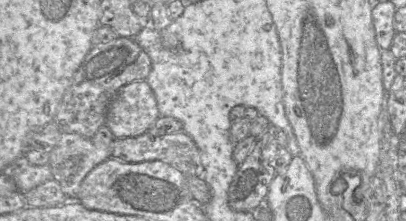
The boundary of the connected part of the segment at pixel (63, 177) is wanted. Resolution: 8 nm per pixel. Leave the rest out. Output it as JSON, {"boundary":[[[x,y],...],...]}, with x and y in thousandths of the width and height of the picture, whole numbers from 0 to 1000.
{"boundary":[[[251,570],[227,620],[207,620],[190,602],[153,602],[145,643],[121,692],[121,756],[133,814],[170,905],[190,905],[197,837],[214,787],[246,738],[273,710],[276,656],[283,633],[264,570]]]}

